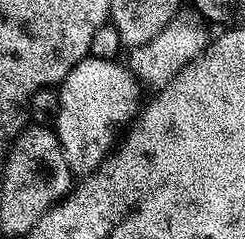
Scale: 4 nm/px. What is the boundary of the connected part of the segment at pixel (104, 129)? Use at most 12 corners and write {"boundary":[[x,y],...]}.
{"boundary":[[83,59],[53,127],[74,174],[104,166],[141,110],[126,62]]}

